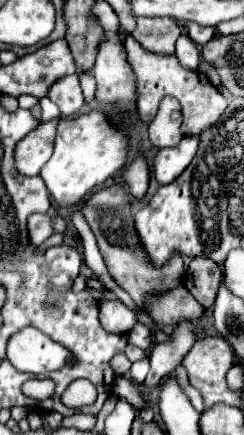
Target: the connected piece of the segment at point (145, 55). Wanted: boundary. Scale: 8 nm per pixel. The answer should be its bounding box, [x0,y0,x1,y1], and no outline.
[124,35,228,137]

